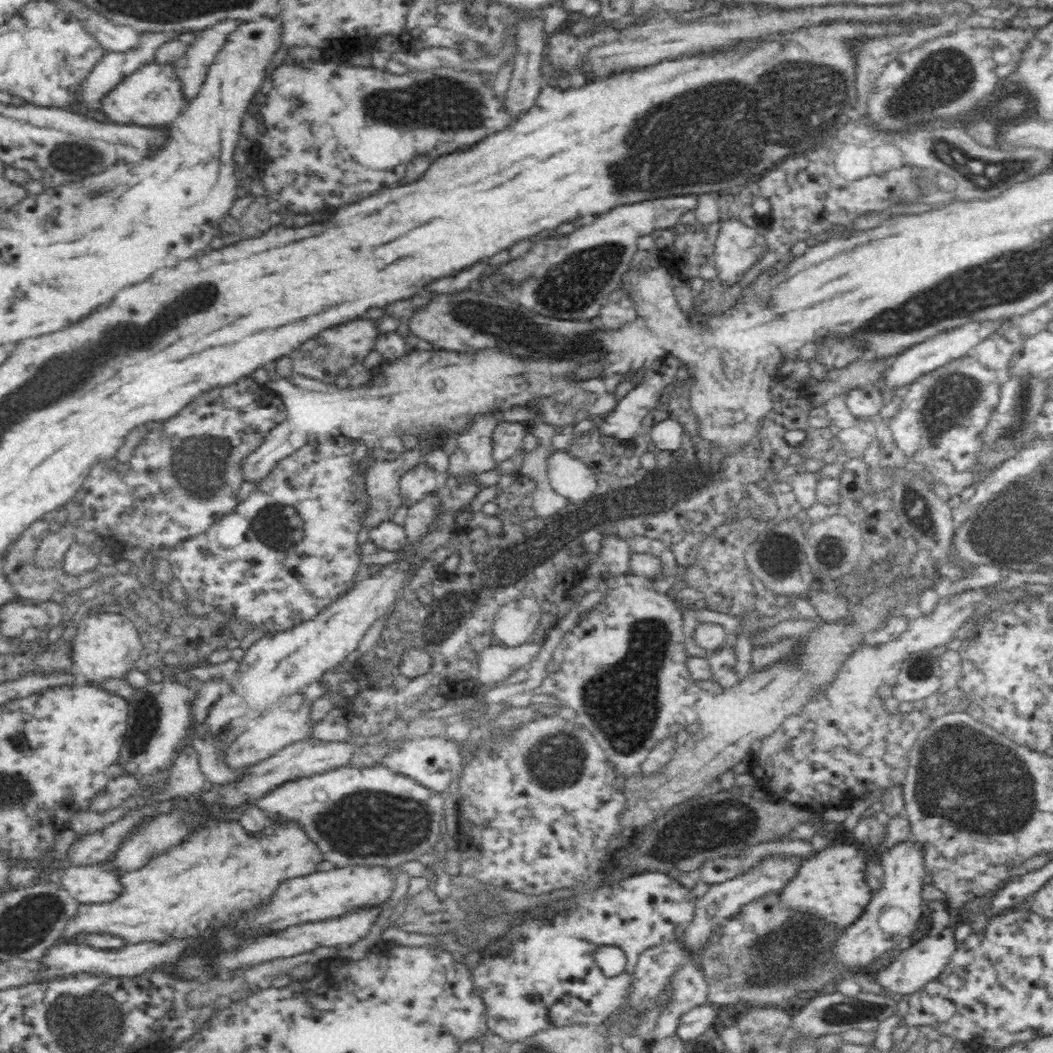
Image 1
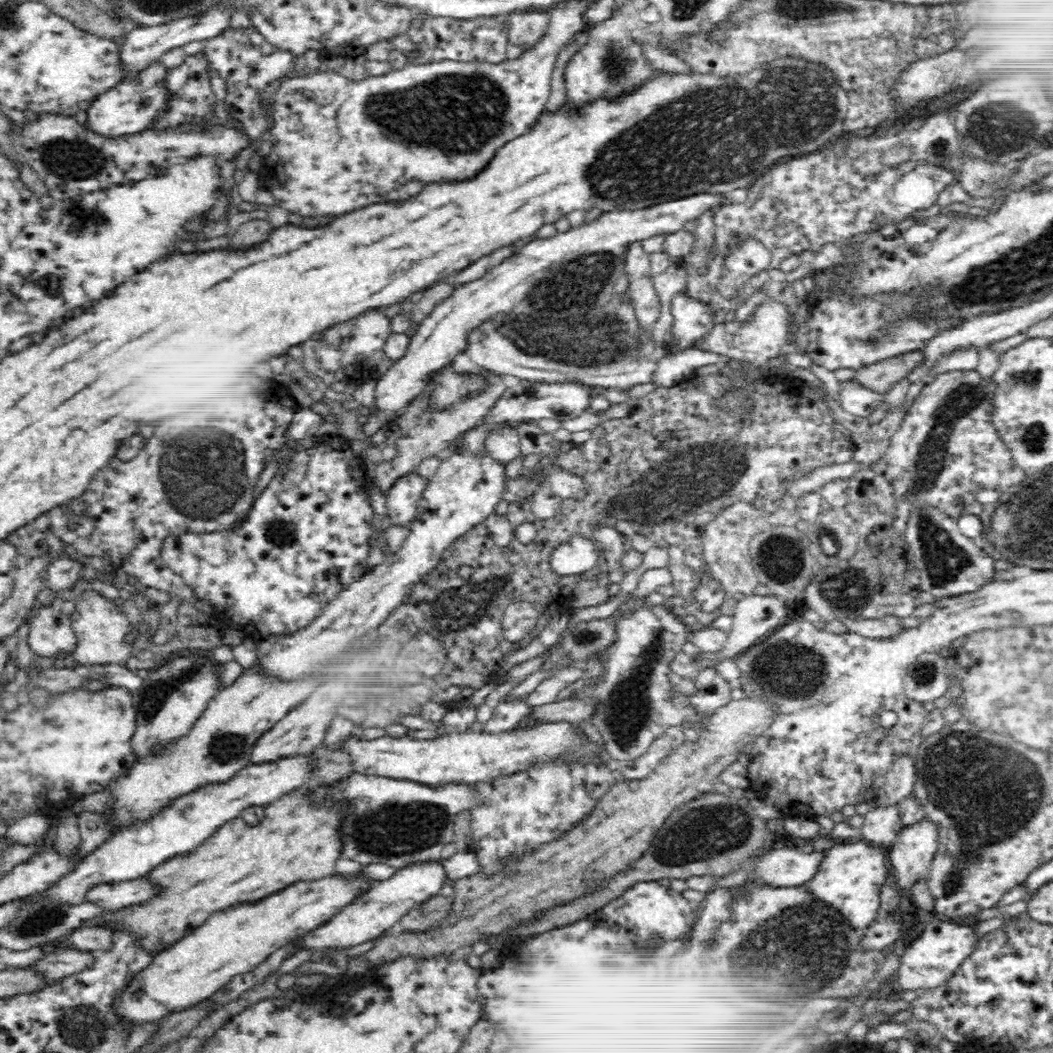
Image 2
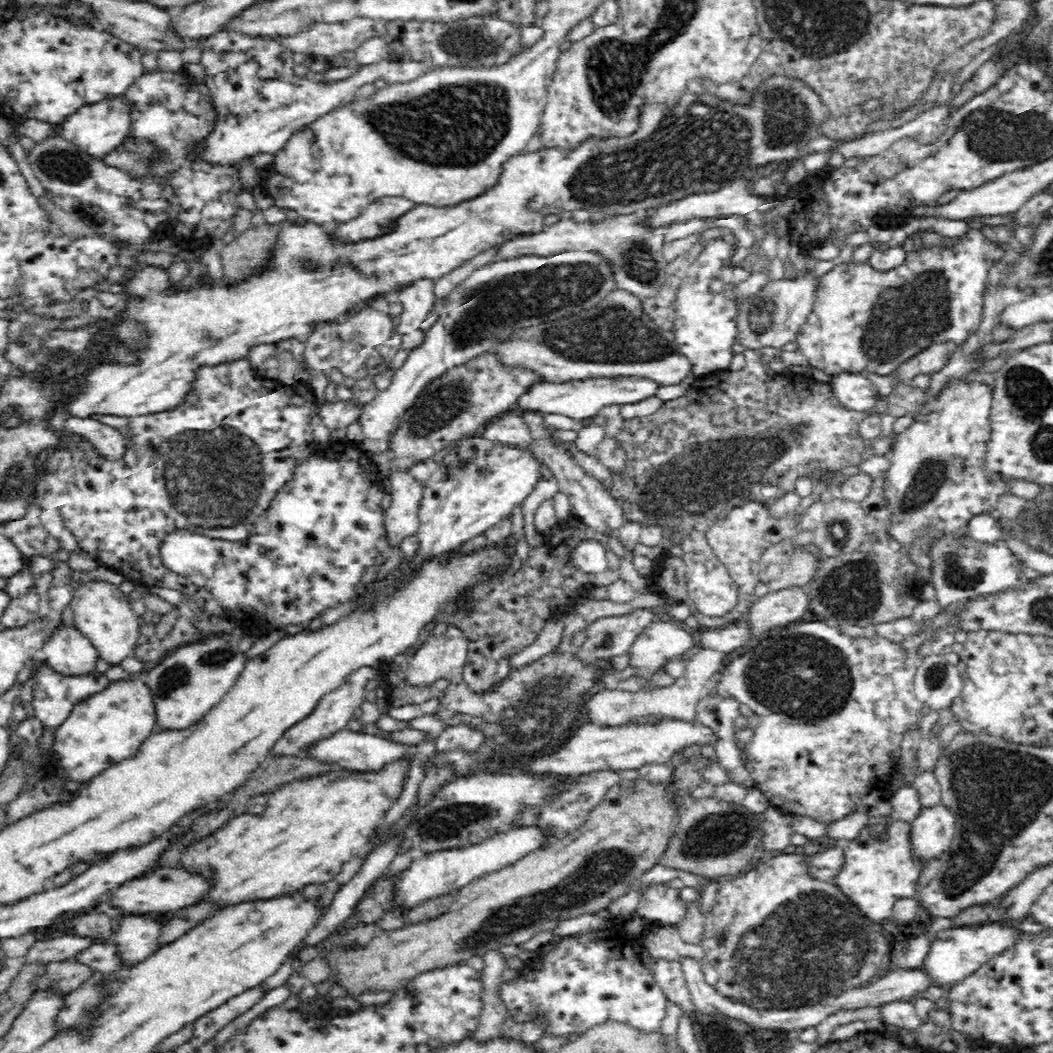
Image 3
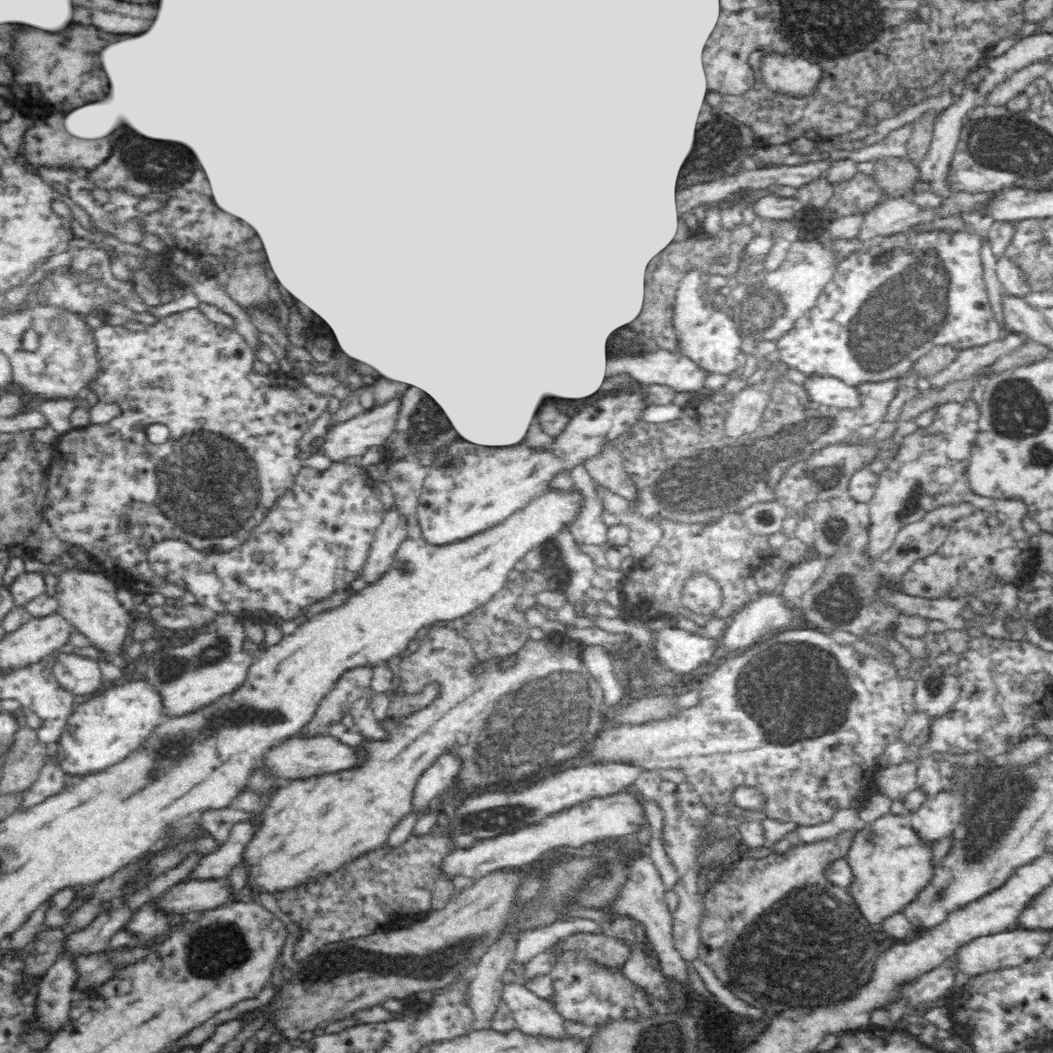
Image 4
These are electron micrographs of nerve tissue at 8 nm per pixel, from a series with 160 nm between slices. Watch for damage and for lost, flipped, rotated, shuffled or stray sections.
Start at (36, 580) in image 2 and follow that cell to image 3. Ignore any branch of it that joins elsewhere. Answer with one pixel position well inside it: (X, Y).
(23, 610)

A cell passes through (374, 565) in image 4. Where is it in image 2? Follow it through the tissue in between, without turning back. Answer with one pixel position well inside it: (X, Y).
(402, 504)

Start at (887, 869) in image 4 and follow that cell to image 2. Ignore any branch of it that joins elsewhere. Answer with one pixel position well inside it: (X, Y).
(850, 876)

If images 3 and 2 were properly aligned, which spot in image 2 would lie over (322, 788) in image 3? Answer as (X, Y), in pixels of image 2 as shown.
(315, 791)

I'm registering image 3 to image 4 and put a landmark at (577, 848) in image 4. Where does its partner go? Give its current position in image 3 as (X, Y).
(584, 845)

